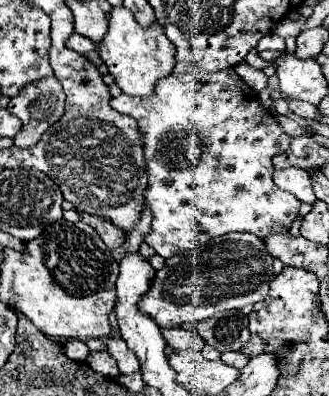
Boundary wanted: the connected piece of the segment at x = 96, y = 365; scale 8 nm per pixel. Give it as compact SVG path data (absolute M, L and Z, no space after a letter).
M97 351L97 353L89 353L87 357L87 365L99 373L99 375L105 375L105 377L117 377L119 375L119 369L117 369L117 361L105 353L105 351Z

